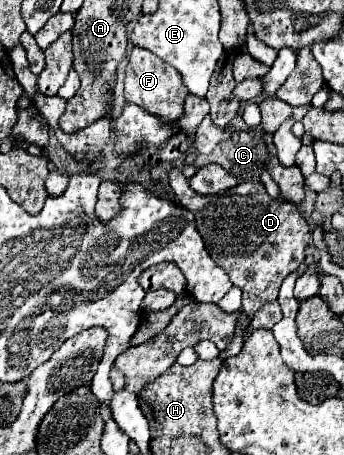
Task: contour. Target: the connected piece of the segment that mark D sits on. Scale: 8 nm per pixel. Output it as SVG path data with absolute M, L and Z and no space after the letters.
M178 168L168 172L168 180L174 198L194 214L196 230L208 254L226 270L232 284L242 290L242 310L254 316L262 304L274 302L282 280L304 262L304 250L312 238L306 218L298 214L298 206L272 200L260 180L242 182L222 194L208 196L194 192Z

